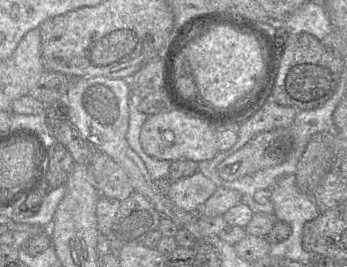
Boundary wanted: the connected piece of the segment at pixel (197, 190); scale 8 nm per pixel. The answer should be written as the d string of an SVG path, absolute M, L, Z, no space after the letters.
M197 171L191 176L172 181L167 197L179 209L196 214L216 189L214 182Z

